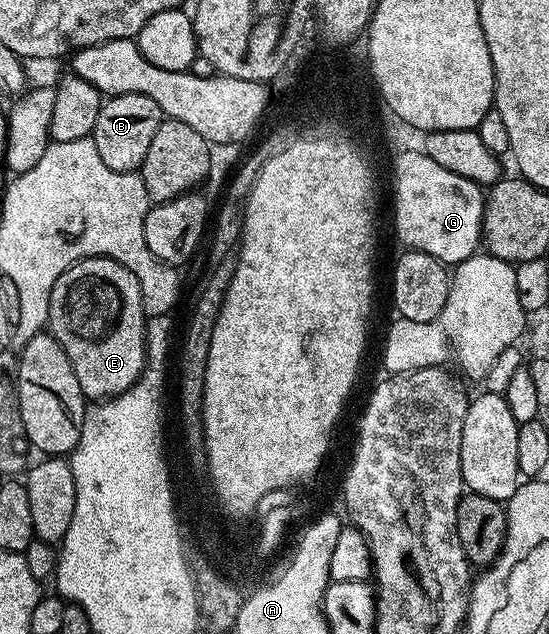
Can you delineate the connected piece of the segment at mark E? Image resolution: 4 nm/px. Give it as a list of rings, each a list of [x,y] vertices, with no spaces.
[[[82,260],[68,268],[55,282],[49,303],[48,331],[63,346],[89,402],[123,394],[145,369],[145,333],[129,332],[124,324],[124,308],[129,304],[128,294],[121,292],[125,284],[121,280],[109,281],[104,266],[101,262]]]

